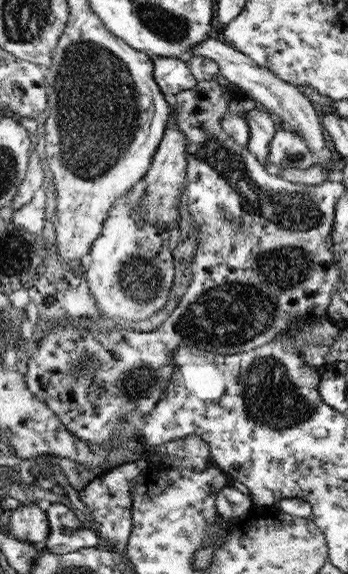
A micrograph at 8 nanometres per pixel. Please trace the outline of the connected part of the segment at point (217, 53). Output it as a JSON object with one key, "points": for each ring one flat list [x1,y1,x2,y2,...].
{"points":[[209,37,207,40,196,44,192,48,191,54,215,62,223,77,241,87,241,90,250,95,260,107,272,113,279,123,289,124,297,134,304,137,308,147,315,154,316,163,321,163,328,171,330,170,326,164,329,164,332,155,325,145,325,138,323,131,321,131,322,111,312,103,312,100,308,99,308,96,301,94,296,85,281,80,276,73,258,65,252,57,248,57,245,53,234,49,232,45,215,38]]}

